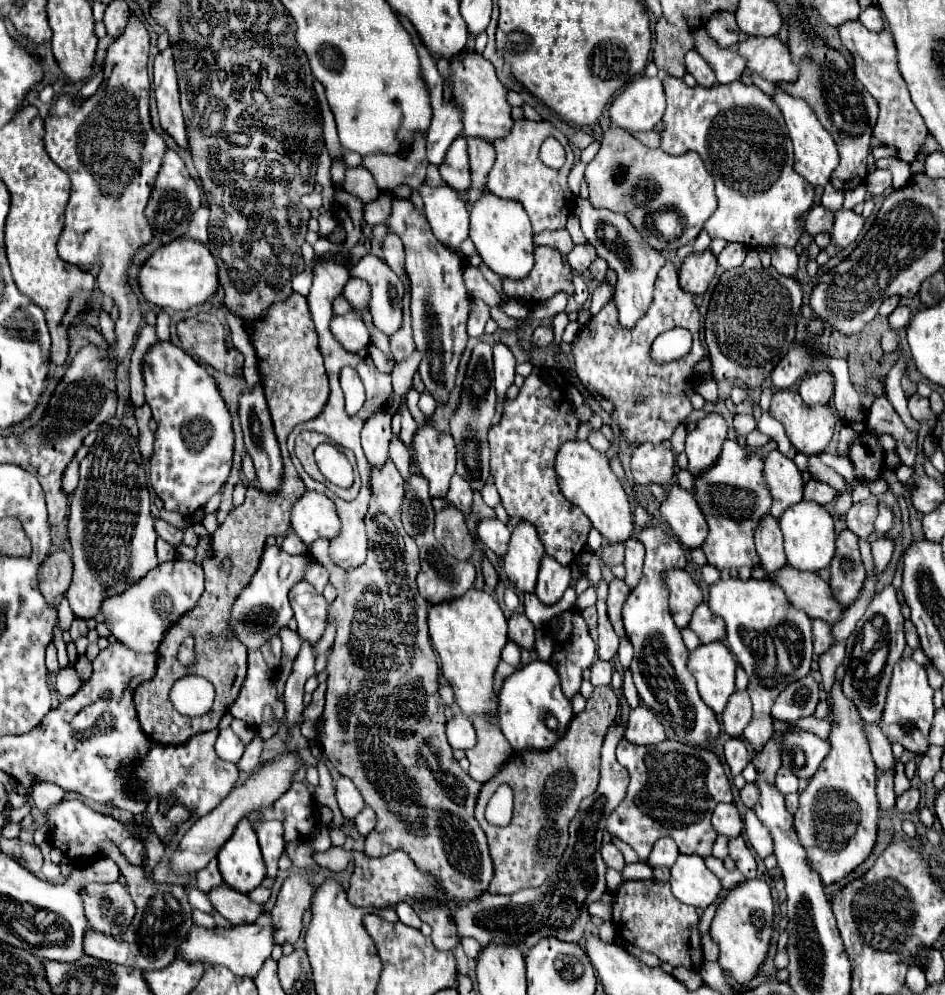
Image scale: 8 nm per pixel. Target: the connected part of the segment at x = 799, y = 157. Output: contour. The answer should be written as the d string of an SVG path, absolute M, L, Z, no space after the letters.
M775 84L773 100L777 102L779 110L785 116L787 130L789 130L789 136L791 136L791 142L795 148L795 172L801 174L805 180L809 180L813 186L825 186L831 178L833 168L839 164L839 154L837 154L835 142L831 140L831 134L821 126L819 118L815 116L815 112L811 110L811 106L807 102L791 98L787 92L781 90L779 84Z

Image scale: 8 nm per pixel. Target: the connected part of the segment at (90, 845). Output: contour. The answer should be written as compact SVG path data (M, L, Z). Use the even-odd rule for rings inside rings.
M67 798L63 800L59 806L53 806L47 812L47 822L51 826L51 842L61 848L65 854L69 854L71 860L75 860L77 856L93 856L97 854L97 844L105 838L111 838L119 844L119 848L123 850L123 854L127 856L127 860L135 866L143 864L143 844L137 840L137 836L133 834L133 830L125 828L119 820L107 816L107 814L99 814L95 810L91 810L85 802L77 800L77 798Z

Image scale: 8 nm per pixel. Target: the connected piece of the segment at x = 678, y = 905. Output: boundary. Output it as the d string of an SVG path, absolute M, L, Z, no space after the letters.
M627 880L613 894L613 926L617 934L625 942L655 954L661 962L669 962L671 966L685 966L691 970L701 966L703 952L697 920L695 908L675 900L669 884L659 884L655 880Z

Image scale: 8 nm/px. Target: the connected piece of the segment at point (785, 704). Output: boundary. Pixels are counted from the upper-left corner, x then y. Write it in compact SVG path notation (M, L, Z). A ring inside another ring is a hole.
M805 676L803 680L789 684L779 694L779 700L775 700L775 704L771 708L771 716L779 722L793 724L799 718L811 716L815 712L817 702L819 702L817 682L811 676Z

